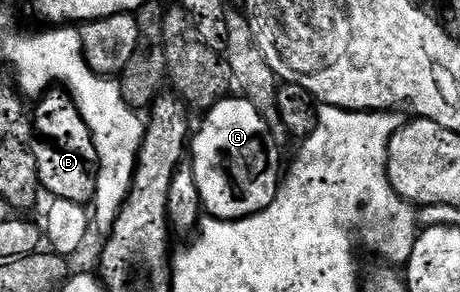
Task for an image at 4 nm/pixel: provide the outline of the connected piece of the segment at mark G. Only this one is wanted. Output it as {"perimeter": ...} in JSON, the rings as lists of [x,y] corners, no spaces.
{"perimeter":[[[224,98],[218,100],[212,108],[206,109],[205,115],[207,116],[203,120],[203,125],[199,128],[199,133],[194,133],[193,139],[189,144],[189,164],[191,160],[191,168],[193,171],[193,179],[197,182],[197,190],[199,191],[199,197],[203,203],[203,212],[208,217],[216,220],[243,220],[247,216],[257,214],[261,210],[265,210],[265,206],[269,206],[269,202],[273,202],[273,198],[277,194],[279,185],[281,183],[281,168],[279,172],[279,156],[271,149],[271,136],[272,133],[269,131],[267,121],[263,119],[263,115],[257,110],[257,106],[253,106],[253,102],[242,98]]]}

